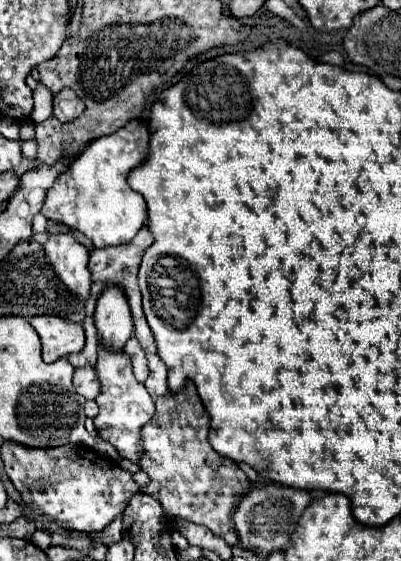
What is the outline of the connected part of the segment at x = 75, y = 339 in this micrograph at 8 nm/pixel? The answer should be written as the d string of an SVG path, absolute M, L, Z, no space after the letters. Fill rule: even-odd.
M53 315L31 317L29 323L41 337L42 359L53 363L69 353L79 353L85 345L85 333L79 323L71 323Z

